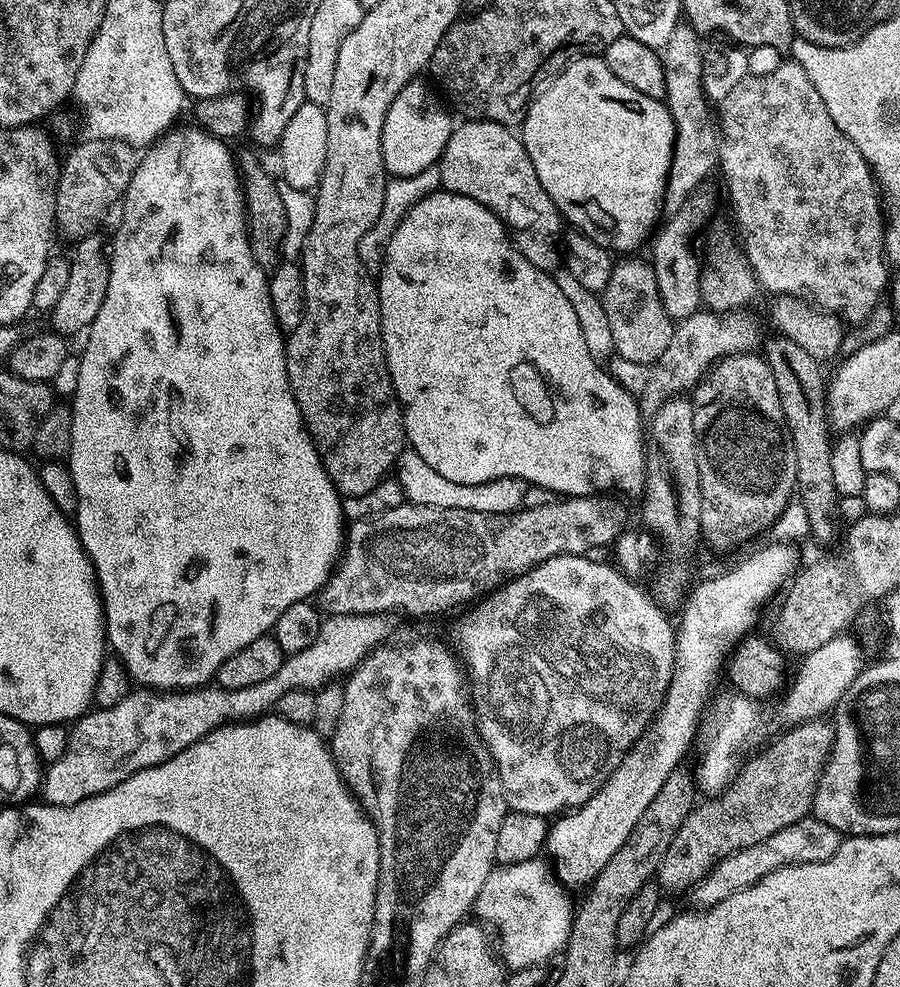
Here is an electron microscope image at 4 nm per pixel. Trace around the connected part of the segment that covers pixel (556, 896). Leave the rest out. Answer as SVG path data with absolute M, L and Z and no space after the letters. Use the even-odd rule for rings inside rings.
M537 858L493 867L474 905L475 915L489 927L496 928L503 963L511 971L547 963L554 954L559 955L572 929L574 902L572 904L569 898L571 895L556 879L551 867L542 861Z

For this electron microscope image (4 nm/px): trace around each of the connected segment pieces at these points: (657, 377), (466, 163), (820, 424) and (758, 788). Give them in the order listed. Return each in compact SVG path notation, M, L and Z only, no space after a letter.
M701 310L690 314L690 318L679 321L670 338L670 346L666 346L662 358L655 360L647 369L648 381L645 382L644 389L638 392L641 413L654 413L673 396L687 393L688 387L689 391L701 383L702 377L713 364L736 352L749 351L755 340L756 332L744 314L715 314Z
M465 119L460 123L453 127L450 142L446 142L438 161L443 191L482 202L511 229L513 244L529 262L538 270L555 273L562 264L562 217L542 182L538 182L523 139L517 133L515 136L511 127L489 120Z
M779 334L773 335L773 340L768 340L762 349L762 355L768 361L770 374L774 374L774 383L778 386L778 398L782 398L782 414L784 422L788 426L788 433L792 436L792 445L796 455L796 483L798 488L799 503L804 505L806 514L810 514L810 526L818 537L828 536L832 532L832 524L828 521L828 515L836 508L836 496L838 490L834 486L834 470L832 469L832 440L828 438L830 425L828 422L828 402L826 399L826 376L820 373L821 361L815 360L798 342Z
M817 718L791 725L773 744L768 744L737 772L725 792L697 803L682 822L658 873L661 889L687 893L722 858L731 852L766 842L770 834L786 830L812 810L820 772L834 742L834 727Z

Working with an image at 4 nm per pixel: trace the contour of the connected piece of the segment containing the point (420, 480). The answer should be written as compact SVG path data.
M411 450L401 452L394 469L394 476L400 479L400 488L404 491L403 499L405 501L422 506L449 508L450 510L474 510L491 516L505 517L519 512L521 508L525 507L527 500L524 499L530 492L530 485L525 480L513 476L494 478L477 484L450 482L450 478L442 478L442 474L438 474L438 470L426 466L426 462L422 462L420 455Z

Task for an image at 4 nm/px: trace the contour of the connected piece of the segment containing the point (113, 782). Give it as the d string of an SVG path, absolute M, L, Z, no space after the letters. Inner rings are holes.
M384 614L328 616L321 623L314 646L285 658L282 666L278 666L278 674L274 674L274 678L266 678L266 682L258 682L258 686L246 686L242 690L219 686L187 690L132 690L114 706L85 712L71 725L66 754L51 761L43 773L43 803L70 806L102 794L118 786L118 782L126 782L130 774L174 758L174 754L222 724L254 720L265 715L276 705L278 698L290 690L319 690L333 683L358 667L376 645L389 639L388 620Z

